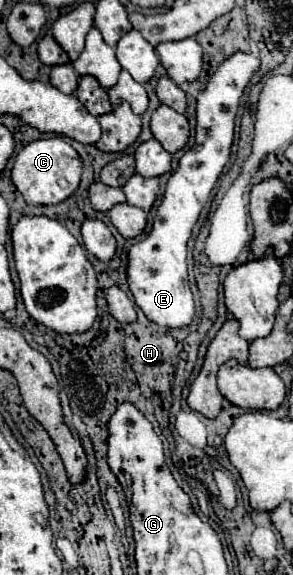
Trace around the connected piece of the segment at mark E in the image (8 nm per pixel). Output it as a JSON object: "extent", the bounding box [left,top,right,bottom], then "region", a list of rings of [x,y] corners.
{"extent":[129,51,259,329],"region":[[[237,51],[219,65],[219,69],[207,81],[205,89],[197,95],[195,145],[179,159],[177,169],[169,177],[149,237],[129,249],[129,289],[147,319],[157,325],[175,329],[185,327],[193,321],[195,303],[187,285],[187,241],[205,201],[213,191],[213,185],[217,183],[225,163],[229,161],[239,99],[257,69],[259,59],[255,55]]]}

